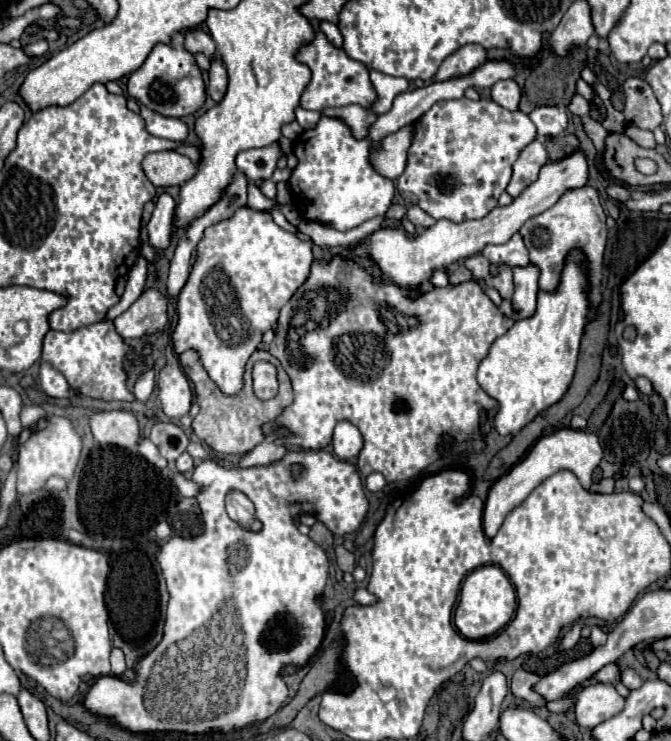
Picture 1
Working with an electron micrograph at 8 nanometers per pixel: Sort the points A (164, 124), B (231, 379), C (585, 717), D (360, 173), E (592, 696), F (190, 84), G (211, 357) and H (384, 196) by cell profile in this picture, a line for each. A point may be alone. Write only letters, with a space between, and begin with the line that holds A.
A
B G
C E
D H
F

